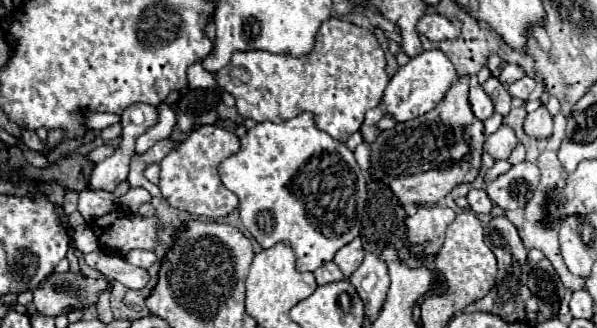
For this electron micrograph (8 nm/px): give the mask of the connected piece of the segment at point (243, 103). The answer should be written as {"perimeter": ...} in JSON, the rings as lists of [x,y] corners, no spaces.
{"perimeter":[[[330,17],[320,25],[310,55],[292,57],[292,55],[274,55],[268,51],[236,51],[232,53],[232,61],[224,69],[214,73],[214,79],[218,87],[228,91],[236,99],[236,109],[242,117],[250,117],[256,123],[260,121],[282,123],[304,111],[310,111],[316,117],[316,125],[342,143],[346,143],[346,139],[362,127],[364,113],[372,107],[378,107],[384,89],[390,81],[386,73],[386,57],[376,35],[370,29],[362,29],[338,17]]]}

